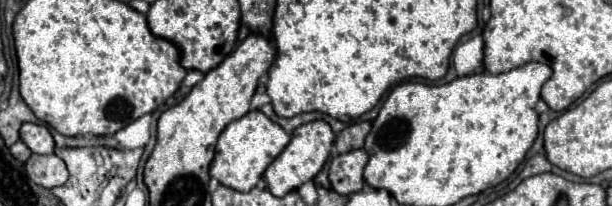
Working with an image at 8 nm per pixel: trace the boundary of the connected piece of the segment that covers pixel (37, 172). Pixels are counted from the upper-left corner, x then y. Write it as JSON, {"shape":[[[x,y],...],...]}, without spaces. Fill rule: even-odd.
{"shape":[[[31,154],[31,158],[25,164],[25,172],[35,184],[41,184],[43,188],[49,190],[65,184],[65,180],[69,178],[67,166],[57,154],[49,154],[49,156]]]}

